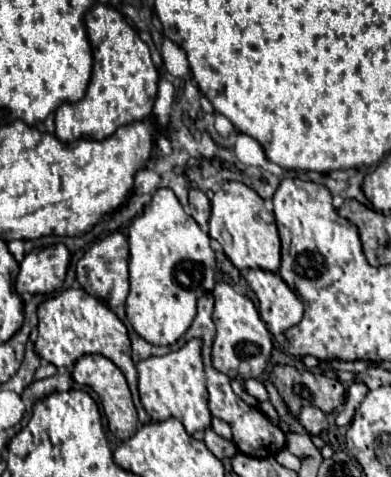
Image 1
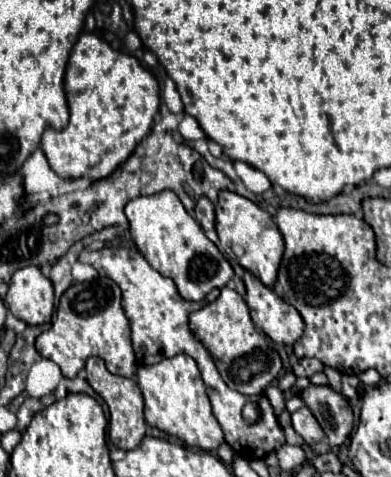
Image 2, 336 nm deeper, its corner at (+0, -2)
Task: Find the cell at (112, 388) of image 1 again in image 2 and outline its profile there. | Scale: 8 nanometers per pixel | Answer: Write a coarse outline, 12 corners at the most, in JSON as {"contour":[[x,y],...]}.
{"contour":[[100,357],[86,381],[110,409],[110,441],[134,449],[146,433],[144,399],[132,379]]}

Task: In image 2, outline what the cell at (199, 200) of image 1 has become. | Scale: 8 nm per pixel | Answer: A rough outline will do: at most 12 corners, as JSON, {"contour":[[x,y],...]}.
{"contour":[[210,199],[196,201],[196,221],[204,231],[214,229],[214,205]]}

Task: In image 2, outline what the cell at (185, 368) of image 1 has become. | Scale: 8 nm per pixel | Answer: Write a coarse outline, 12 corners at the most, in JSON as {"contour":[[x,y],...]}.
{"contour":[[192,357],[140,367],[146,423],[204,451],[224,435]]}

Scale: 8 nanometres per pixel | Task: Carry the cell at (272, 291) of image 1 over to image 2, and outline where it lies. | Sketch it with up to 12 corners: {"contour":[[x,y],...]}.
{"contour":[[244,273],[250,317],[274,343],[292,345],[300,313]]}

